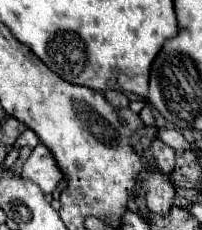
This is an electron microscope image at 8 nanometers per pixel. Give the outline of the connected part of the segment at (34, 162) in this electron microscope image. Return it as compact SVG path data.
M39 143L33 149L29 161L23 165L21 177L35 181L43 193L53 193L57 183L63 179L63 173L59 169L55 157L51 155L51 151L43 143Z

